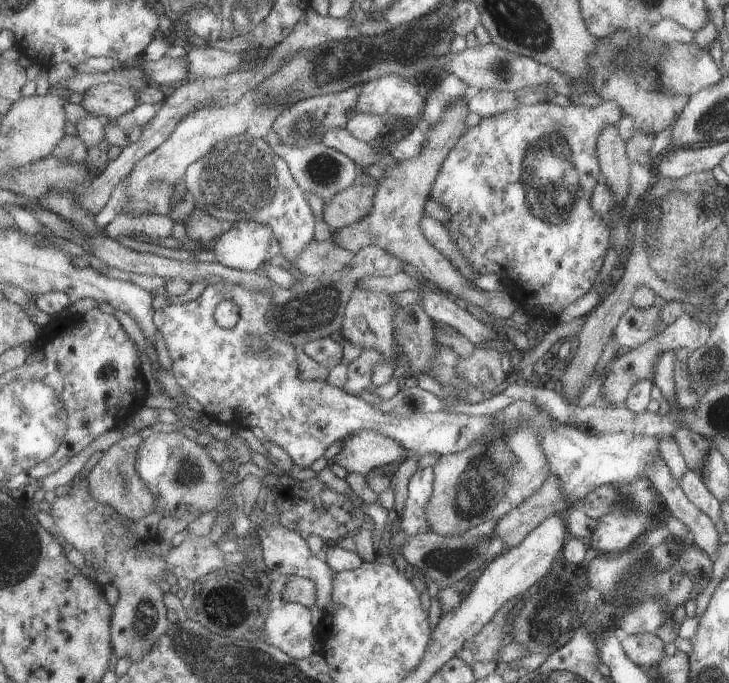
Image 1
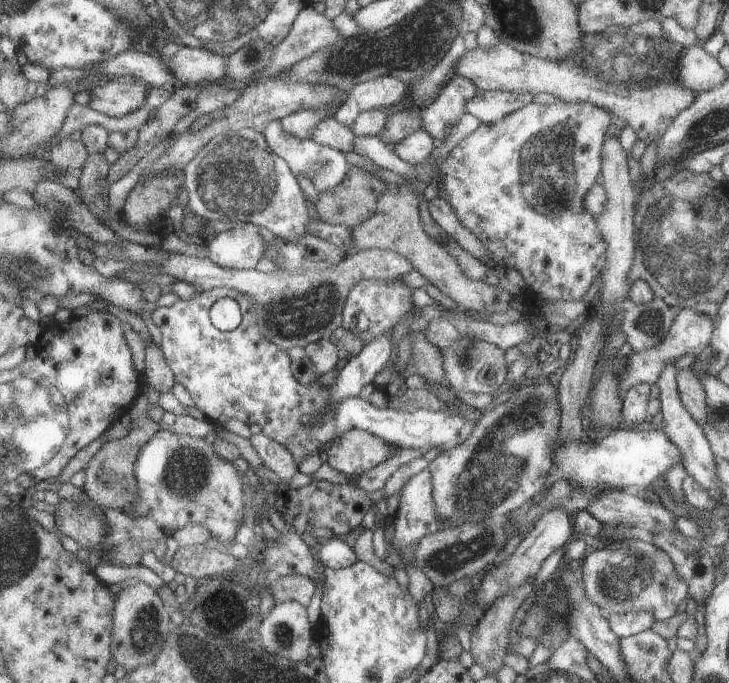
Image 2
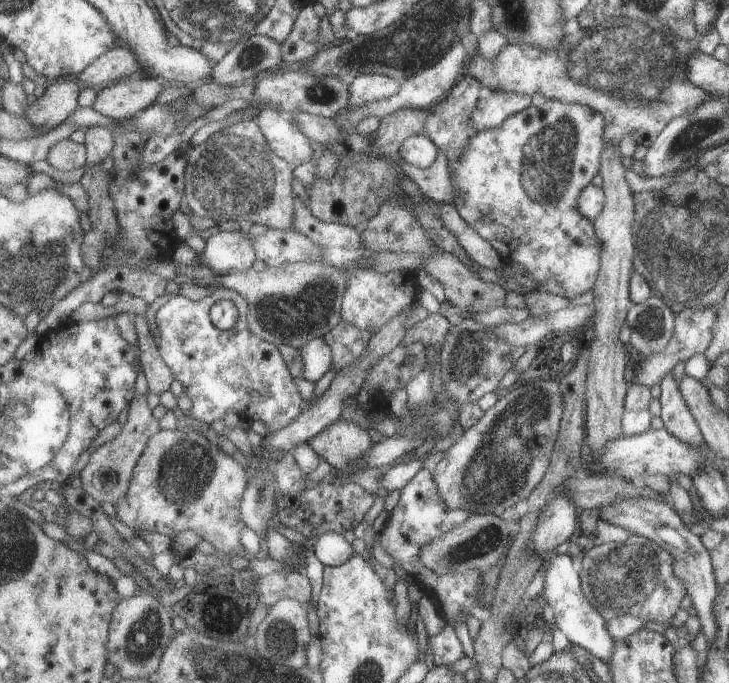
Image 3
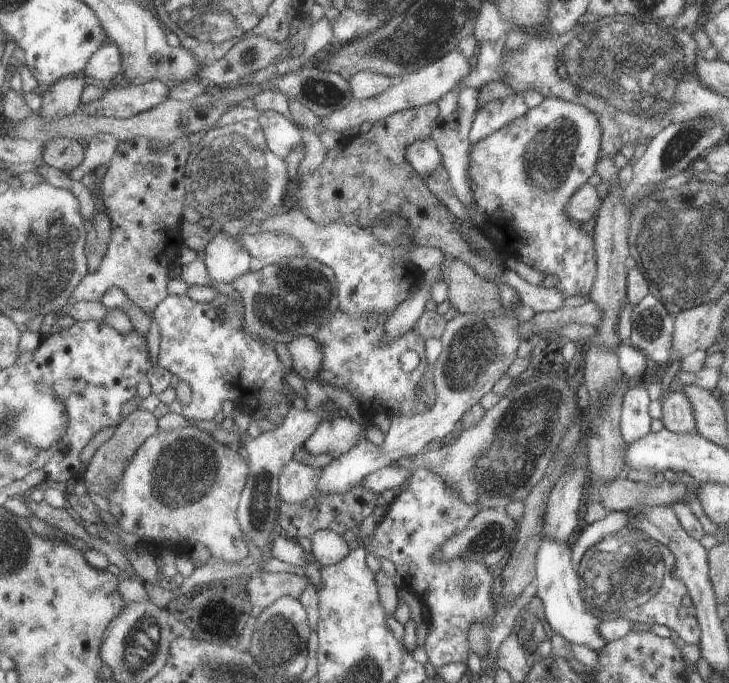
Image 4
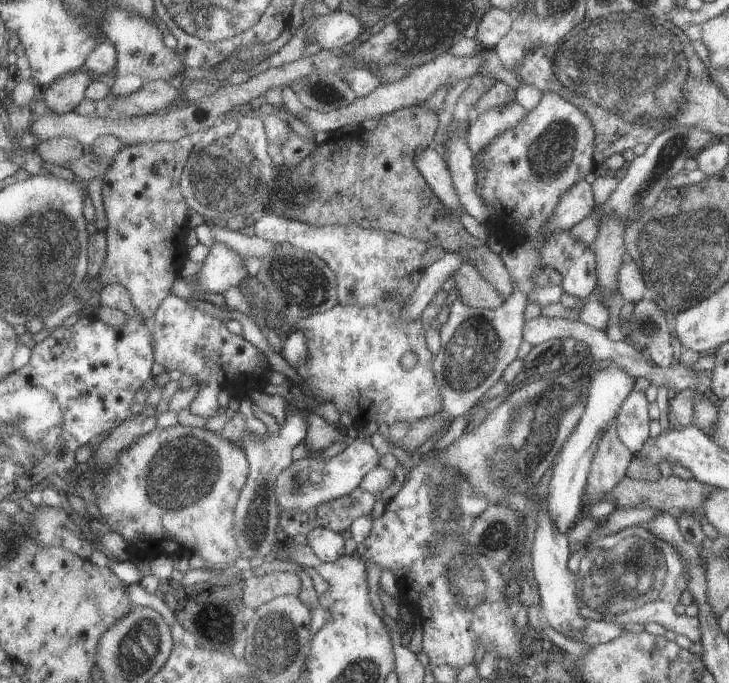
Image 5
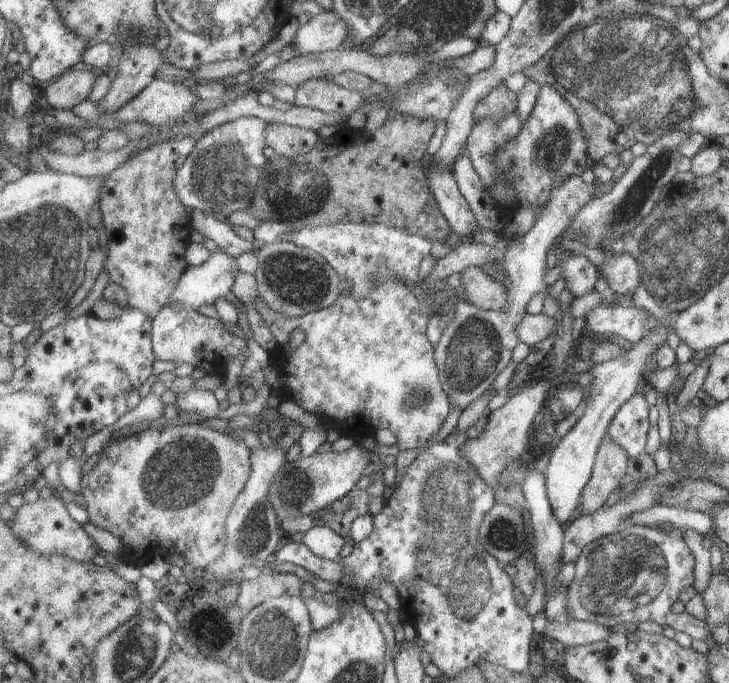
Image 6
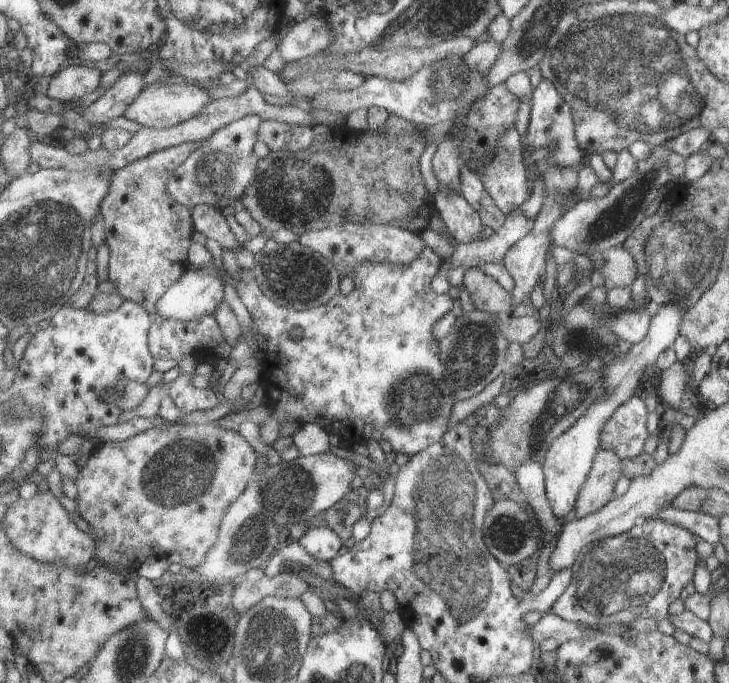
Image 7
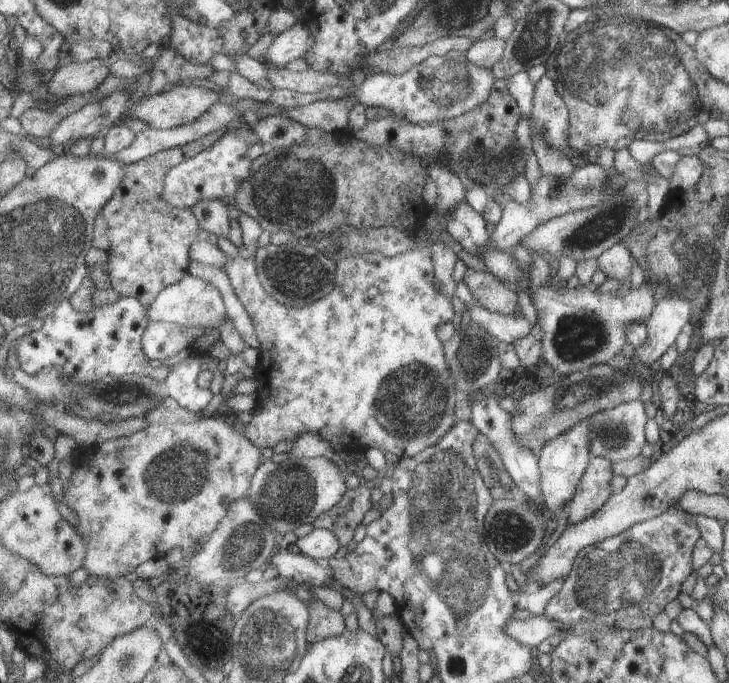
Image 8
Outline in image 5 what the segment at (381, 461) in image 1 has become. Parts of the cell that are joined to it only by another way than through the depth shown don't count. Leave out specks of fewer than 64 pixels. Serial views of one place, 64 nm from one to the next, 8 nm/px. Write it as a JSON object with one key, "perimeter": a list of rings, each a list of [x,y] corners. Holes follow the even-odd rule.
{"perimeter":[[[297,409],[297,413],[302,413],[308,422],[307,437],[303,440],[310,452],[321,452],[336,442],[345,441],[349,443],[355,432],[338,425],[328,424],[323,417],[312,414],[310,409]]]}

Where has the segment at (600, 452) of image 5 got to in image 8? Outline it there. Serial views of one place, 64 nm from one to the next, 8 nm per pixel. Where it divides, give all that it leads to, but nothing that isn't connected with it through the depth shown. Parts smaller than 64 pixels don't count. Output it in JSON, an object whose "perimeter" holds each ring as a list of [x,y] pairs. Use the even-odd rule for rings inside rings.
{"perimeter":[[[602,457],[590,458],[583,480],[567,504],[568,525],[592,516],[610,498],[610,480],[615,475],[612,472],[612,463],[614,462]]]}

